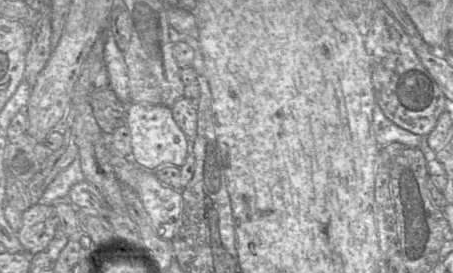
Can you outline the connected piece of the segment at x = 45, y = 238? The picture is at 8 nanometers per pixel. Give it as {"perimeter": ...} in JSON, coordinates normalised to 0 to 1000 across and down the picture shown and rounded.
{"perimeter":[[[84,744],[49,780],[49,824],[38,868],[64,934],[99,919],[128,835],[121,755]]]}

